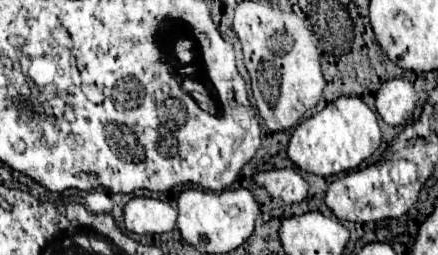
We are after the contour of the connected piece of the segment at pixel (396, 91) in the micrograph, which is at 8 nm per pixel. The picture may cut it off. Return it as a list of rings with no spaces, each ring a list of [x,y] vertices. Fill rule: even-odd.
[[[405,78],[385,82],[375,96],[377,114],[389,126],[401,126],[409,122],[415,104],[417,104],[417,92]]]

